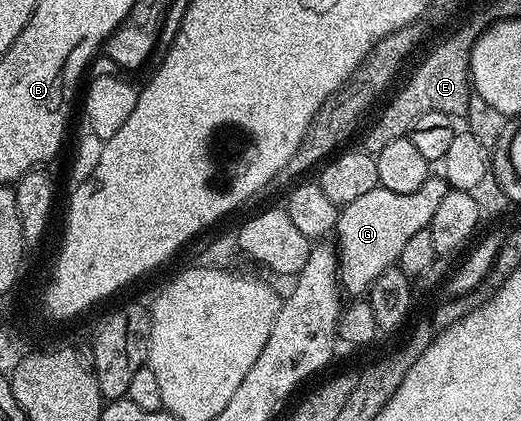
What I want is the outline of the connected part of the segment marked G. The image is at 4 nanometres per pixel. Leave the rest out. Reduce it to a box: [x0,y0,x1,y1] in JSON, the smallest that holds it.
[334,174,449,297]

